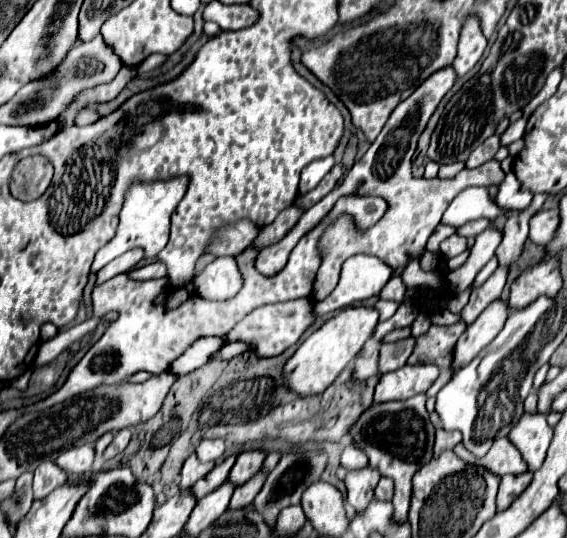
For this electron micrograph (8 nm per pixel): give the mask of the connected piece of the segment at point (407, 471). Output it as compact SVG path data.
M425 394L413 396L401 402L383 402L373 404L355 420L349 430L349 440L357 448L363 448L363 454L369 458L369 468L375 468L385 478L393 478L395 482L395 516L397 520L405 520L411 504L411 478L413 474L433 458L433 440L435 428L429 420L429 412L425 410Z

